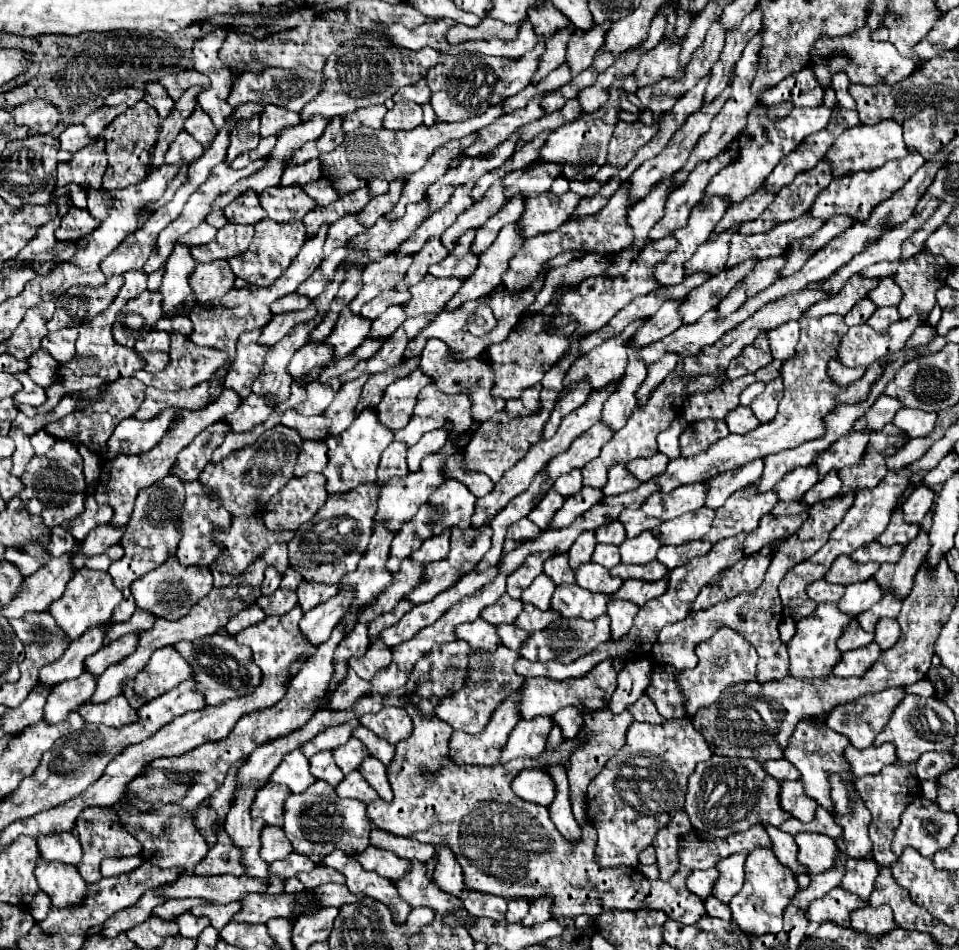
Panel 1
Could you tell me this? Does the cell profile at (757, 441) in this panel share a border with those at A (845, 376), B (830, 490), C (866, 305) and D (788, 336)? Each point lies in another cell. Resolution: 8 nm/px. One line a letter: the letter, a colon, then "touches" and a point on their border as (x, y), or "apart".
A: touches (834, 381)
B: apart
C: touches (845, 322)
D: touches (797, 344)

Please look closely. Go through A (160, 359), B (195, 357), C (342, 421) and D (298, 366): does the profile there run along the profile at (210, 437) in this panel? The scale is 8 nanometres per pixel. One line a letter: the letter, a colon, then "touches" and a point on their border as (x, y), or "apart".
A: apart
B: apart
C: apart
D: apart

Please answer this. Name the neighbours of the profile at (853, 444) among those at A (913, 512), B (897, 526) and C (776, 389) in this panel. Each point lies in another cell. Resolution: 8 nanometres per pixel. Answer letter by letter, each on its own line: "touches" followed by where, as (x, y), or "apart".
A: apart
B: apart
C: apart

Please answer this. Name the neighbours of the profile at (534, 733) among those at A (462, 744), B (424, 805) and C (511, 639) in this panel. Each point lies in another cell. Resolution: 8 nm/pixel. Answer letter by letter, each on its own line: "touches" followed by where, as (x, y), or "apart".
A: touches (507, 739)
B: touches (522, 757)
C: apart

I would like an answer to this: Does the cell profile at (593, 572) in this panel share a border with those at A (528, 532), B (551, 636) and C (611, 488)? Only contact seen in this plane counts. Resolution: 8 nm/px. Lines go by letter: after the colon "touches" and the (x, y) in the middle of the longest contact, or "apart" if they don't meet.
A: apart
B: apart
C: apart

